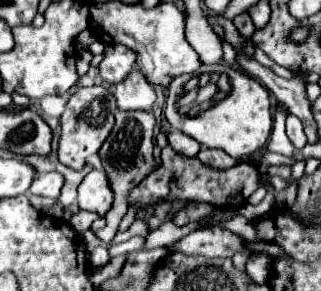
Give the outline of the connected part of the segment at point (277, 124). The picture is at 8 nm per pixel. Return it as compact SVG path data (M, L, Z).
M278 102L276 112L274 112L274 130L272 130L272 136L270 136L270 142L268 142L268 150L270 152L280 152L284 156L292 156L294 154L294 146L292 146L292 142L288 140L288 136L284 132L286 114L288 112L284 112L280 108L280 102Z

